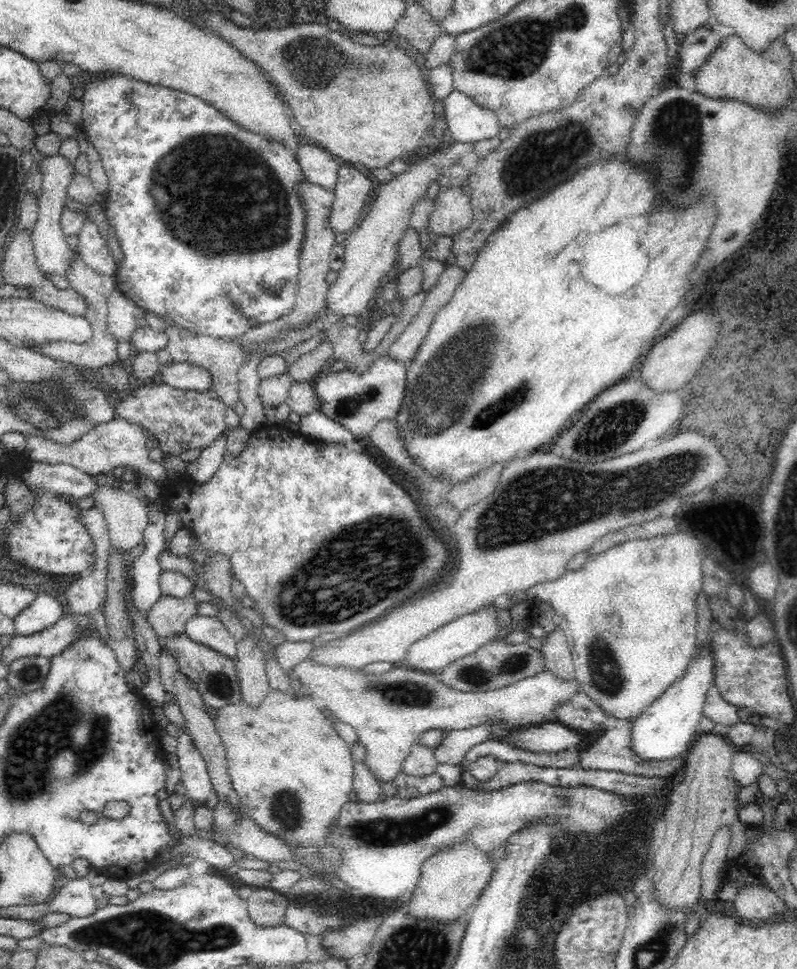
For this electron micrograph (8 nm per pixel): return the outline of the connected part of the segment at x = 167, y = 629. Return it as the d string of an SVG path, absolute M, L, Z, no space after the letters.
M192 593L184 598L161 596L145 617L158 640L164 643L172 636L184 633L185 624L196 614L197 606L198 601Z

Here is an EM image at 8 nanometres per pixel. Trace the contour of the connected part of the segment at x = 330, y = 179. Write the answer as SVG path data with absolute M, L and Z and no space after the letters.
M302 144L299 146L297 153L299 165L305 178L333 194L337 185L337 172L340 162L320 146Z

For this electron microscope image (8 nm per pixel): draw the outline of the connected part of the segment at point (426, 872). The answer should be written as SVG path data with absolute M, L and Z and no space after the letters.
M470 844L458 845L453 849L446 849L434 854L422 863L420 882L412 892L410 904L405 908L408 917L434 923L456 923L460 922L462 918L467 918L472 906L476 904L480 892L488 884L488 880L492 876L492 868L494 868L494 863L490 861L488 853L478 851L474 845Z

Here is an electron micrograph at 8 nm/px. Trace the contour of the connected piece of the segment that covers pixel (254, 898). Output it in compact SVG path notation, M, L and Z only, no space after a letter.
M269 888L254 889L246 904L250 923L260 928L277 927L284 923L289 906L285 895Z

